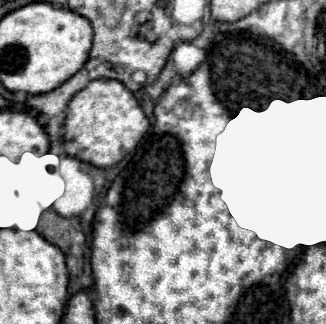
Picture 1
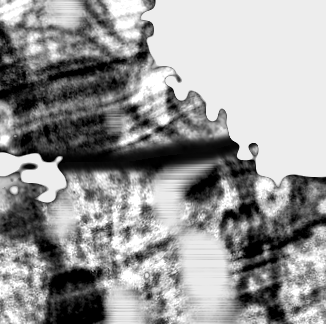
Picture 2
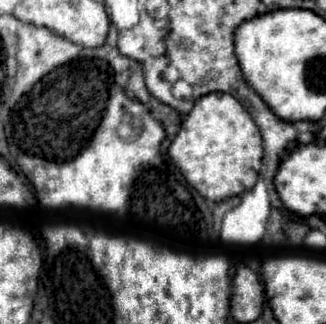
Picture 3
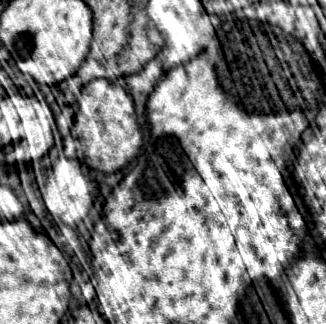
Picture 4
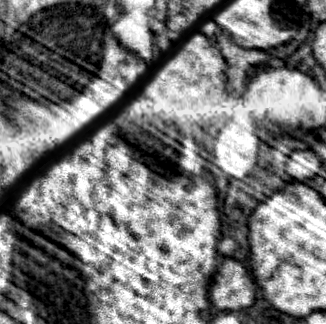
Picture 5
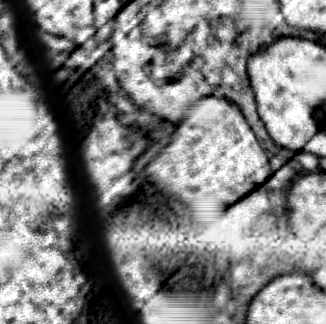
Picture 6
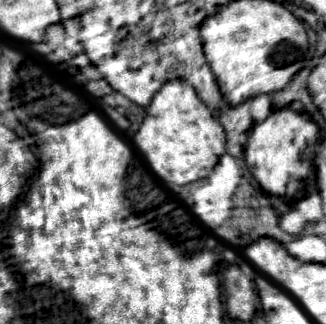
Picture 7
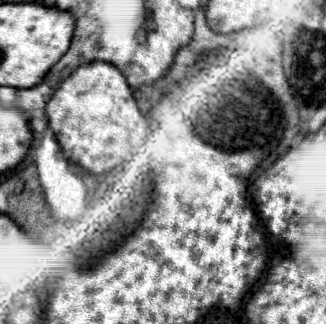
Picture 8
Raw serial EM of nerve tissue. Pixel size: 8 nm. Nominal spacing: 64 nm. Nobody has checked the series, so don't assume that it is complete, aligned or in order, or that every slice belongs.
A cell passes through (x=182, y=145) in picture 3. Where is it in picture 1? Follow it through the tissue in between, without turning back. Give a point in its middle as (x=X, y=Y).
(x=105, y=123)

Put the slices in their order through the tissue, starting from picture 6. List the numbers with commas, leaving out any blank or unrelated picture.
6, 7, 8, 3, 1, 5, 2, 4

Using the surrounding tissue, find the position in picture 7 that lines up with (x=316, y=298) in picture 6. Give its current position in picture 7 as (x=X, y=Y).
(x=289, y=268)

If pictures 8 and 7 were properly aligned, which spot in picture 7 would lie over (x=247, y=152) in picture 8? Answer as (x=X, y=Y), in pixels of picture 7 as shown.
(x=41, y=123)

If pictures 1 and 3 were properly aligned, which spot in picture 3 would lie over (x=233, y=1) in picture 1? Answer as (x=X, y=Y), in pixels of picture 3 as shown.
(x=88, y=20)

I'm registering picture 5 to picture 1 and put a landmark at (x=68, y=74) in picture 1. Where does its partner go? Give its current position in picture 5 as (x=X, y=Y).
(x=228, y=29)

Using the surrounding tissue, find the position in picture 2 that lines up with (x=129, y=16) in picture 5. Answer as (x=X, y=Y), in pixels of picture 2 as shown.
(x=148, y=91)

